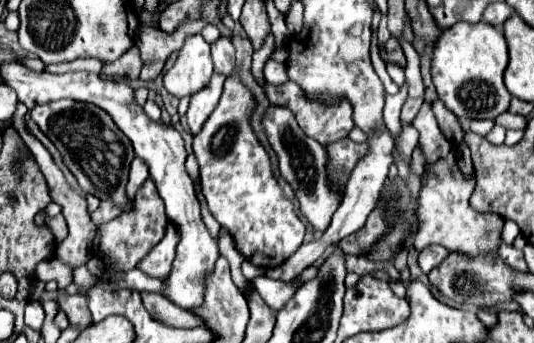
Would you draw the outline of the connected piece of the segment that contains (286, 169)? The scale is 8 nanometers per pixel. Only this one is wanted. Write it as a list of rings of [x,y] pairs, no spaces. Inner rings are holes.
[[[273,105],[267,111],[265,119],[263,119],[263,127],[267,131],[271,147],[275,149],[275,153],[279,157],[279,171],[281,171],[281,175],[289,181],[289,185],[297,193],[297,199],[299,199],[303,215],[309,219],[309,223],[315,229],[325,231],[327,223],[331,221],[331,215],[335,213],[335,209],[339,207],[339,201],[341,201],[341,197],[329,187],[327,169],[325,169],[325,163],[327,163],[325,147],[319,145],[315,139],[307,137],[299,129],[299,125],[295,121],[295,115],[291,115],[291,111],[285,109],[285,107]]]

